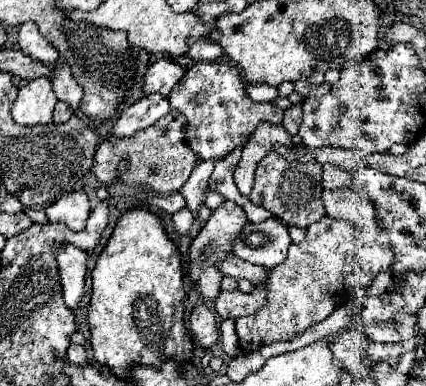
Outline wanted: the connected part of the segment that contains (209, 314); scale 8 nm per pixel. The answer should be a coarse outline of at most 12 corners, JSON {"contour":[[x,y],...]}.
{"contour":[[198,302],[190,332],[206,350],[218,340],[216,314]]}

